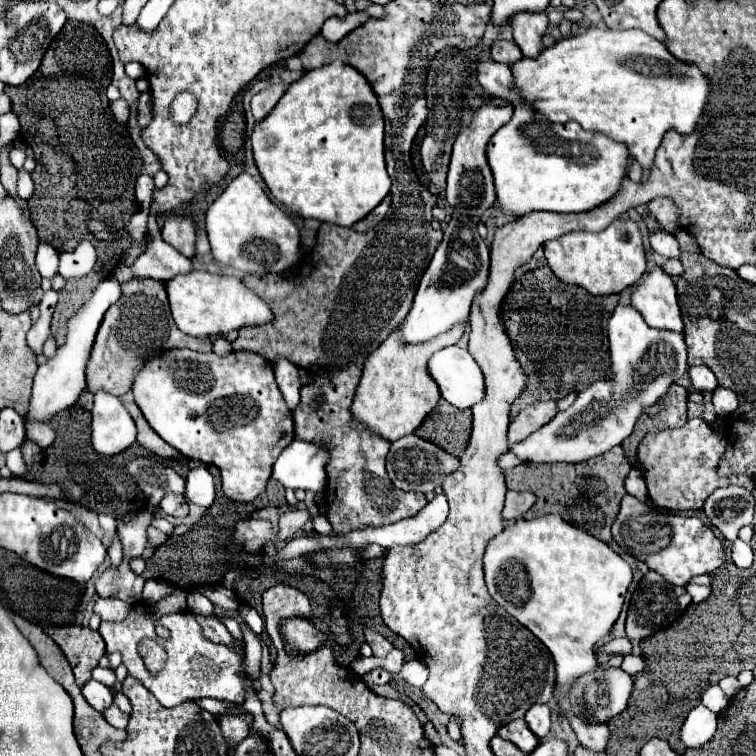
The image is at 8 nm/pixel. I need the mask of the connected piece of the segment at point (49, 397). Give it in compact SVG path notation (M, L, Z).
M109 277L105 281L99 283L99 287L93 291L93 297L89 303L85 303L81 307L81 311L69 319L67 327L67 339L65 345L57 349L57 355L53 359L49 359L45 365L39 365L35 379L33 379L33 395L29 401L29 411L27 411L27 419L35 421L35 423L49 423L59 411L71 407L77 397L83 393L85 389L85 365L89 361L89 353L95 341L95 333L103 321L105 311L121 297L121 285L115 277Z

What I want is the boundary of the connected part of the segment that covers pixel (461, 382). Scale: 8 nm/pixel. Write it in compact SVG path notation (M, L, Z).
M459 345L453 347L445 347L441 351L437 351L431 359L429 359L429 373L431 377L437 381L443 399L447 399L451 405L455 405L457 409L471 409L473 405L477 405L479 401L483 401L485 397L485 379L483 379L483 371L477 365L477 361L471 357L471 353Z

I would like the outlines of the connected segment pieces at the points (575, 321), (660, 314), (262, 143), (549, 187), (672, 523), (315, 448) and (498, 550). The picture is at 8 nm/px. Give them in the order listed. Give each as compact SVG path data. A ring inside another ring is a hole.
M547 265L515 281L503 301L503 321L529 379L525 393L511 407L511 419L533 401L559 401L569 393L581 393L591 383L609 377L607 323L617 303L619 295L595 297L581 287L559 281Z
M653 267L643 277L643 281L633 291L631 305L645 317L651 327L679 329L679 333L683 331L675 283L661 267Z
M343 61L305 71L275 109L255 125L251 141L271 195L291 213L351 227L371 213L391 189L385 169L385 117L363 73Z
M479 61L477 79L485 92L507 97L515 105L511 121L503 125L487 145L487 159L503 213L511 213L513 217L531 211L583 213L607 203L621 189L629 159L625 143L613 141L603 133L581 131L581 125L575 121L555 125L533 113L513 91L513 75L503 63Z
M625 495L621 501L621 511L613 523L613 541L673 585L687 585L691 577L711 573L725 563L721 541L701 519L649 507L631 495ZM653 549L661 551L653 553Z
M295 439L291 445L287 445L279 459L273 465L273 479L277 479L285 489L305 489L305 491L321 491L327 485L327 467L329 463L329 451L321 449L317 443Z
M543 515L531 521L517 519L513 525L505 527L499 535L495 535L485 549L483 571L485 571L485 583L489 589L489 595L509 615L513 615L521 625L525 625L537 639L541 639L543 645L551 651L555 659L555 669L557 669L557 683L563 687L563 697L559 699L561 709L565 711L573 731L577 733L579 743L593 753L603 753L607 749L609 735L611 735L609 727L607 725L581 725L581 721L577 721L573 713L569 713L567 695L569 695L569 689L573 687L573 681L581 677L581 673L593 671L597 667L593 645L611 631L613 623L617 621L621 613L623 597L633 577L631 567L607 543L595 539L583 529L577 529L565 523L563 517Z

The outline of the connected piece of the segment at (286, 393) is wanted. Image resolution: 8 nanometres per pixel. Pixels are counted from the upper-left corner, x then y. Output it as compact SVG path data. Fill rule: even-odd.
M277 357L273 361L273 369L275 369L275 379L277 385L289 405L289 409L293 411L299 405L299 389L301 389L301 381L299 381L299 367L293 365L289 359L285 357Z

